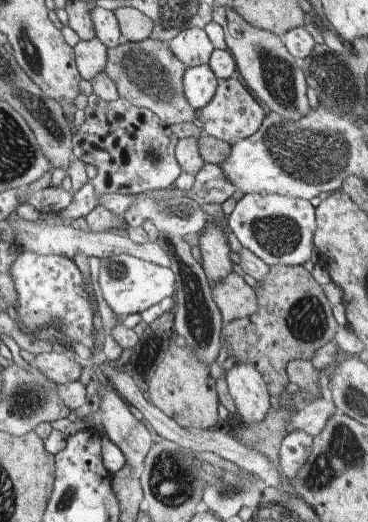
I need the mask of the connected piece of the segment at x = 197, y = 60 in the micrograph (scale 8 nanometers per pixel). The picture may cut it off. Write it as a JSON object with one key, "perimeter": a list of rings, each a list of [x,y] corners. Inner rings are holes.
{"perimeter":[[[184,29],[169,43],[172,54],[185,66],[208,64],[215,51],[204,29]]]}

